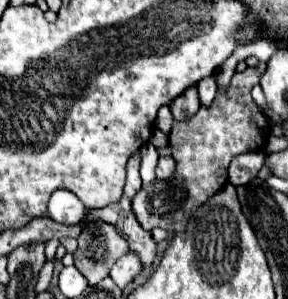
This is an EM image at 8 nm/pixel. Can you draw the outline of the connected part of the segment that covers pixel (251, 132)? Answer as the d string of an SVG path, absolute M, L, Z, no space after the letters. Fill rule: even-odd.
M262 62L246 72L234 74L228 90L218 94L210 108L200 108L186 122L174 122L168 136L172 158L176 160L174 176L166 184L164 180L154 180L150 186L142 186L132 198L132 212L146 232L154 228L164 228L170 234L184 232L196 208L226 186L230 160L244 152L262 150L270 134L270 124L254 104L250 90L264 74L264 68L266 64Z

